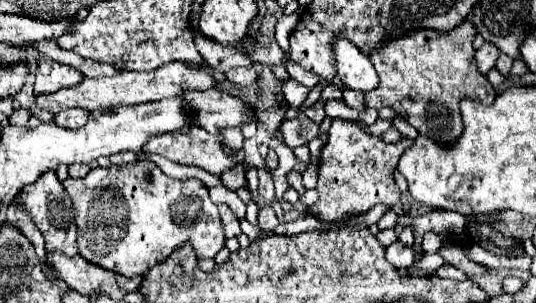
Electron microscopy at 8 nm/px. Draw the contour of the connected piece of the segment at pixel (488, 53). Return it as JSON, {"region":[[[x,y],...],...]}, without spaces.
{"region":[[[485,42],[477,52],[475,52],[475,60],[477,60],[477,70],[481,74],[487,74],[493,66],[495,66],[495,60],[499,56],[499,50],[497,46],[491,46],[489,42]]]}

